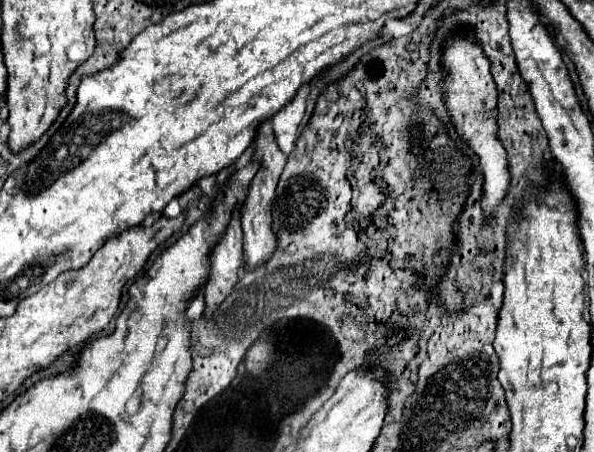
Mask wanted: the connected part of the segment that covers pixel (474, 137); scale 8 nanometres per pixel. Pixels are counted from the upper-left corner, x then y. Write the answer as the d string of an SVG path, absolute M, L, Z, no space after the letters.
M459 35L459 37L447 39L443 63L449 73L443 83L445 85L445 103L447 103L451 121L459 137L481 159L481 167L485 173L481 203L483 203L483 211L491 215L495 207L501 203L501 199L505 197L511 177L507 171L507 153L497 139L497 89L495 89L495 83L489 71L489 59L485 57L479 43L475 43L471 37Z

